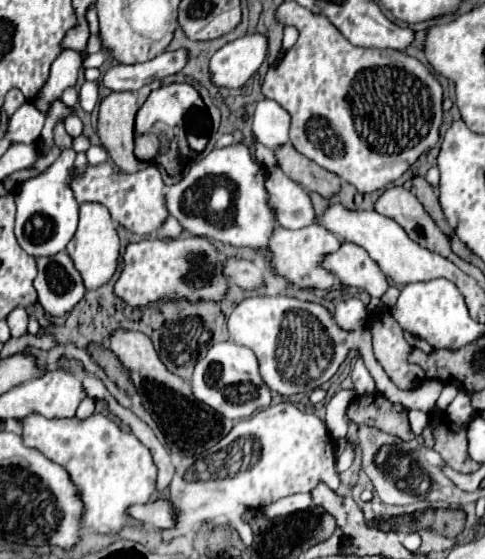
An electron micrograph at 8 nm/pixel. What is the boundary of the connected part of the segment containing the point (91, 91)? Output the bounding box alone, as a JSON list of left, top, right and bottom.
[79,81,97,111]

